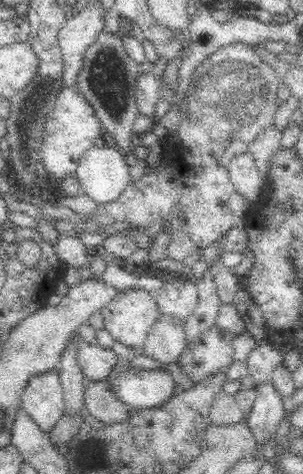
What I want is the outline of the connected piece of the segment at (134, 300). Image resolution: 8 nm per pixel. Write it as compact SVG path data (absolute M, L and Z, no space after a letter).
M132 285L115 295L101 308L104 328L130 348L143 347L150 327L160 312L151 291L142 285Z

